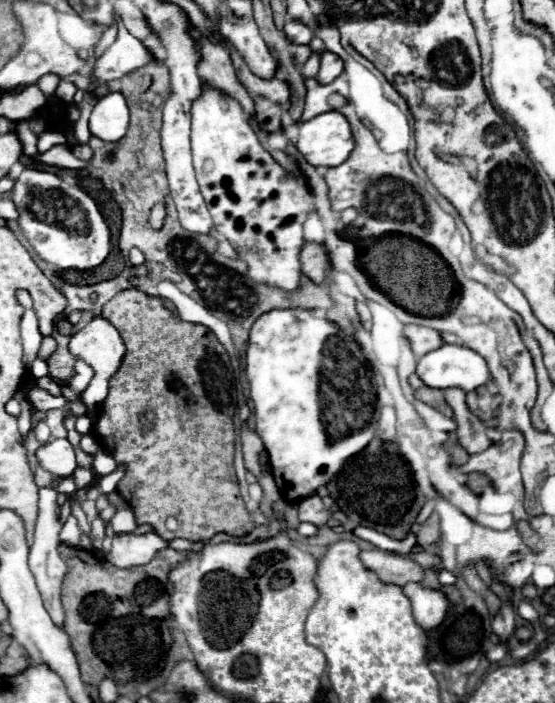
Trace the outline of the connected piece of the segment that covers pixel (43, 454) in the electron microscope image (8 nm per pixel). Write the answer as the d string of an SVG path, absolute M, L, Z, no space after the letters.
M60 438L60 440L54 440L54 442L44 444L36 452L36 456L38 456L42 468L44 470L50 470L58 478L72 476L74 470L78 468L74 446L68 442L68 438Z

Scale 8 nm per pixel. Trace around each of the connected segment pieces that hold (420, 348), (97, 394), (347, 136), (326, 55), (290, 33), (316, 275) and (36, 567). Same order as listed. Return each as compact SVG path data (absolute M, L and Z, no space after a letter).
M404 326L404 336L410 340L412 352L416 356L424 356L432 350L438 350L444 346L444 338L438 330L434 328L426 328L426 326Z
M102 316L100 318L94 318L86 328L82 328L80 332L71 335L69 343L69 350L80 360L84 360L88 366L94 368L96 376L92 378L92 410L96 410L106 394L108 394L108 380L112 378L112 374L122 366L122 360L126 356L126 346L124 346L124 340L120 336L120 332L108 322L104 320Z
M336 110L300 122L296 148L314 166L340 166L354 146L350 122Z
M326 50L326 52L322 52L320 72L318 72L316 80L320 80L322 84L328 84L328 82L332 82L336 76L340 76L342 70L344 70L344 62L342 62L342 58Z
M290 20L290 22L286 22L284 32L286 32L288 40L294 42L294 44L310 44L310 40L312 40L312 36L314 36L312 30L310 30L306 24L302 24L300 20Z
M306 242L304 244L304 252L300 254L300 260L304 264L302 272L316 284L320 284L326 276L326 268L330 264L328 252L324 250L322 244L314 244L314 242Z
M46 486L40 488L40 514L38 514L38 524L36 524L36 534L34 534L34 544L30 546L30 570L36 578L38 590L42 594L44 600L44 608L48 610L48 614L52 616L52 620L56 620L56 624L62 626L64 620L64 610L62 610L62 602L60 602L60 584L64 580L66 574L66 564L58 554L58 544L60 544L60 530L62 530L62 522L60 522L60 506L56 502L58 498L58 490L54 486Z

